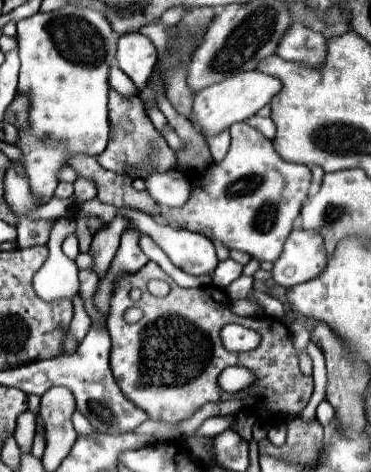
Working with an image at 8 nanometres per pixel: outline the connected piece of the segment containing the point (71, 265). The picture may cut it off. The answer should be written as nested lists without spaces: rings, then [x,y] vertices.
[[[61,217],[55,221],[47,249],[49,257],[45,265],[33,277],[33,289],[41,299],[71,299],[79,293],[79,269],[75,261],[61,251],[63,239],[75,231],[73,217]]]

